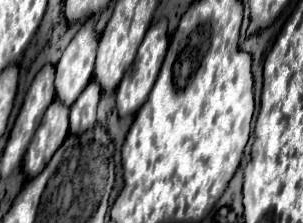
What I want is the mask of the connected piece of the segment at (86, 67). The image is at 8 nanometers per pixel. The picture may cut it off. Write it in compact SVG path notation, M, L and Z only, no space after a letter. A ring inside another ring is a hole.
M89 18L65 48L57 64L55 78L57 98L65 106L71 106L73 100L77 100L77 96L85 90L85 84L89 84L93 78L97 42L99 38L95 34L95 18Z

